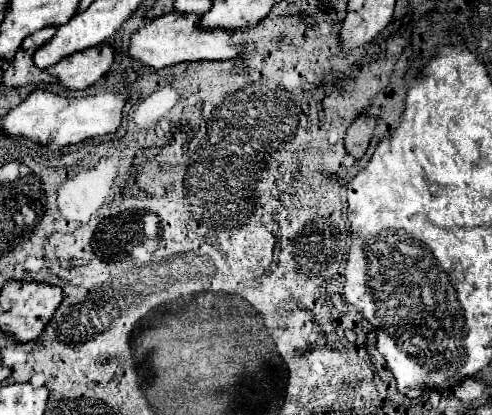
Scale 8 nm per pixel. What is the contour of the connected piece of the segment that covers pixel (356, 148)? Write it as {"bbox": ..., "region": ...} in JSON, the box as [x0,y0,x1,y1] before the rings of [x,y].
{"bbox":[345,116,375,158],"region":[[[359,116],[353,120],[353,124],[347,128],[347,134],[345,134],[345,150],[353,156],[353,158],[361,158],[367,150],[367,144],[369,144],[369,138],[373,136],[373,130],[375,130],[375,120],[369,118],[369,116]]]}

